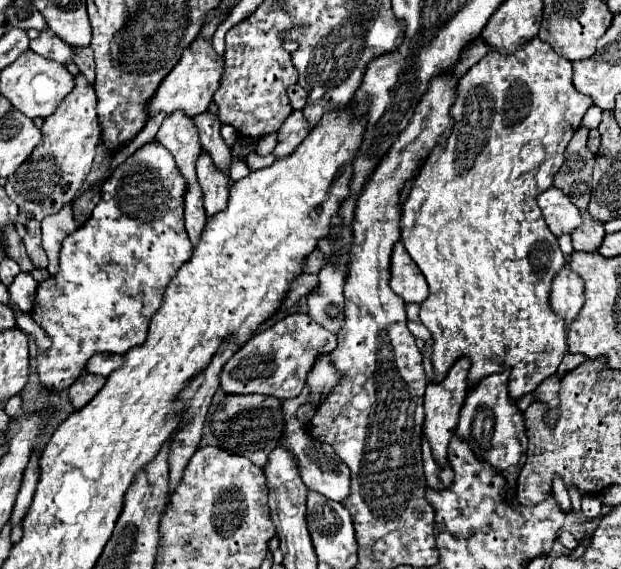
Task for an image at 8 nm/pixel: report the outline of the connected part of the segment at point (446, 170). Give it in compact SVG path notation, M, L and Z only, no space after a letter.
M537 37L529 45L519 49L519 53L513 53L513 55L507 55L507 57L499 55L497 51L489 51L475 67L471 67L461 77L459 95L457 95L455 107L451 109L451 115L455 119L453 133L447 139L445 147L435 147L435 151L425 161L423 169L419 171L419 175L417 175L417 179L415 179L415 183L413 183L405 203L403 203L401 241L403 241L407 253L417 263L417 267L421 269L421 273L425 275L425 279L429 283L429 297L421 305L421 323L429 329L431 339L433 339L431 361L433 361L433 367L435 367L435 383L445 379L447 371L451 369L451 363L455 363L461 357L467 357L471 361L469 387L475 387L483 377L487 377L491 373L509 371L511 399L517 401L523 395L533 393L539 387L539 383L545 381L551 373L557 373L557 367L563 361L563 355L567 351L567 345L565 345L565 321L563 321L561 315L557 315L551 309L549 297L551 297L551 281L557 275L557 271L565 265L565 255L561 253L561 249L557 245L557 237L549 231L547 223L543 221L541 209L539 209L535 199L537 199L539 193L547 191L553 185L553 177L563 165L565 147L571 141L573 133L579 129L585 111L593 105L593 101L587 95L581 95L573 87L571 75L573 75L571 61L563 59L561 55L557 55L551 45L541 43Z

